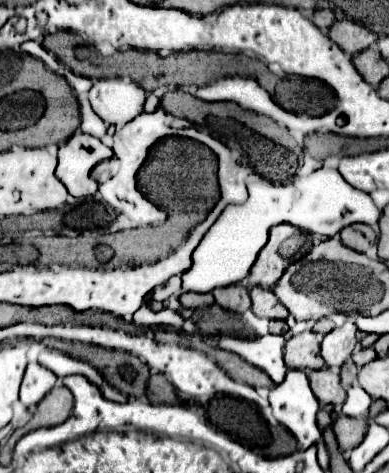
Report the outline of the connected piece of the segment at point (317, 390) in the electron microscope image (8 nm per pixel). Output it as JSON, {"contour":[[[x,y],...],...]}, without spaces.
{"contour":[[[323,368],[323,370],[309,372],[309,384],[319,404],[333,404],[337,408],[343,406],[345,390],[339,382],[339,374],[335,374],[333,370]]]}

